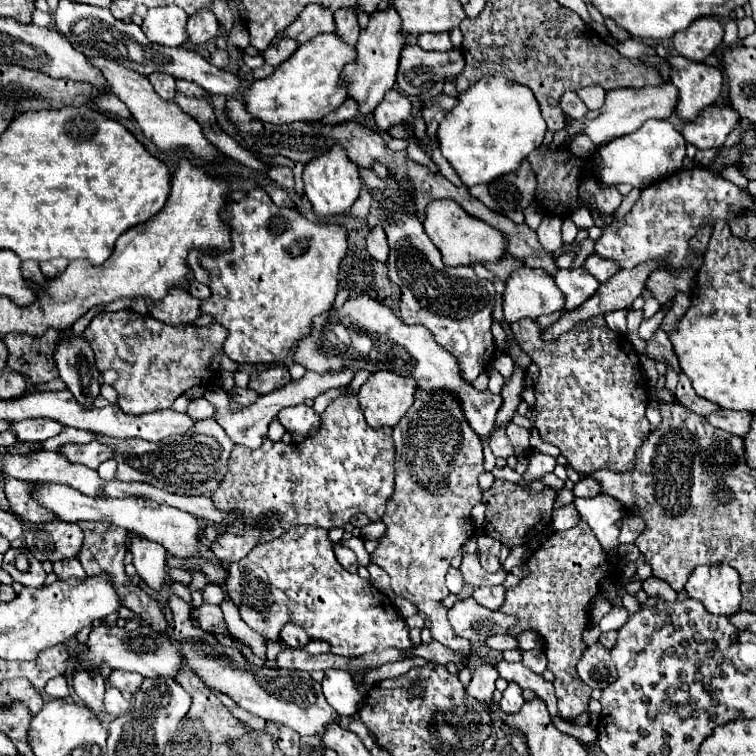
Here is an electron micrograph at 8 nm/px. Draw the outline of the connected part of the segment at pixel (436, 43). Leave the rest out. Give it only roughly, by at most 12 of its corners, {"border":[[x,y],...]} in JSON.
{"border":[[447,32],[421,34],[423,50],[447,52],[453,48]]}

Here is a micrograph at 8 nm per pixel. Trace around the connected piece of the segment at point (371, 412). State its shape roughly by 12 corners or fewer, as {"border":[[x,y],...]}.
{"border":[[373,372],[357,392],[367,424],[393,428],[415,380]]}

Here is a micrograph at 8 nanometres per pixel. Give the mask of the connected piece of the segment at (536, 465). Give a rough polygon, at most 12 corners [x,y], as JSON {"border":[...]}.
{"border":[[531,450],[523,480],[527,484],[553,472],[555,458]]}

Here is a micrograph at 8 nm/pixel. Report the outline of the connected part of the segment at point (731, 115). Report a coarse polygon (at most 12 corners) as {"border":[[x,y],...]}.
{"border":[[713,104],[683,136],[699,150],[721,148],[739,124],[737,112]]}

